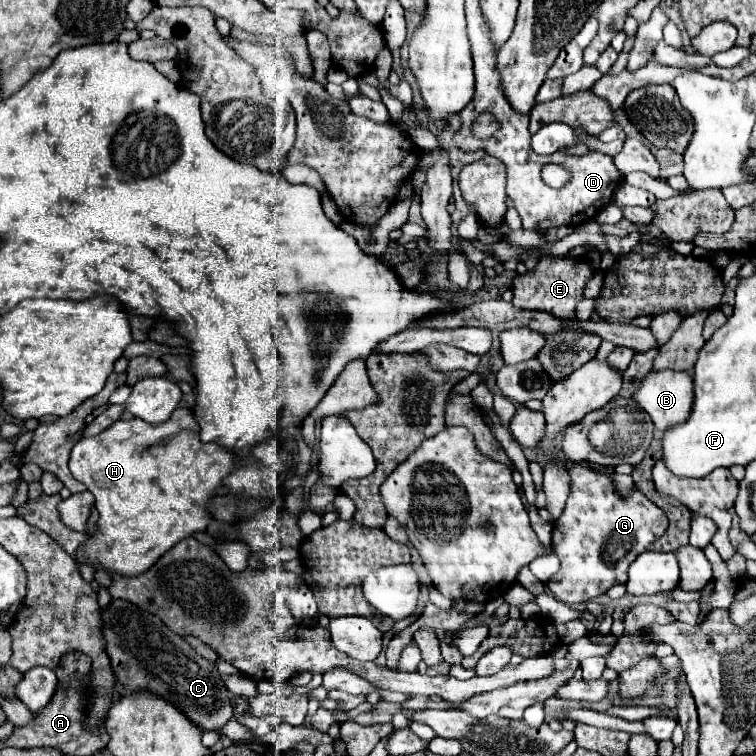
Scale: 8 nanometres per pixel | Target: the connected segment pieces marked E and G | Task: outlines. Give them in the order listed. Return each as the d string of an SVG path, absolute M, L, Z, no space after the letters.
M542 258L538 266L526 274L516 274L512 280L512 304L528 310L542 310L558 320L580 322L576 318L576 304L584 300L584 286L596 274L590 258Z
M582 464L570 468L570 478L572 492L552 532L552 550L560 558L560 572L548 580L548 588L564 604L582 604L614 584L624 584L628 566L666 532L668 518L636 488L628 498L622 498L614 492L608 476Z

